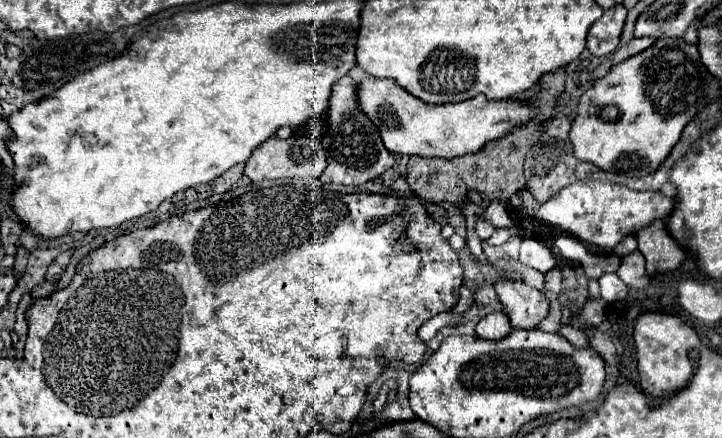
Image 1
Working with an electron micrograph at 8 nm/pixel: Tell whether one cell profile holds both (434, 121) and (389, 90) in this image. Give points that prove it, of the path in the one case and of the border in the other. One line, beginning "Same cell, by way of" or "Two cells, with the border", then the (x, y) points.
Same cell, by way of (410, 104)

